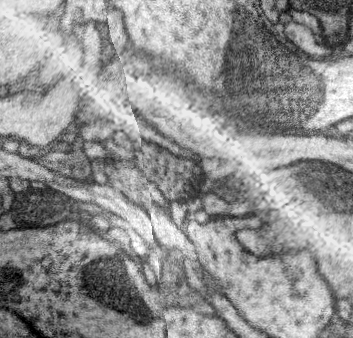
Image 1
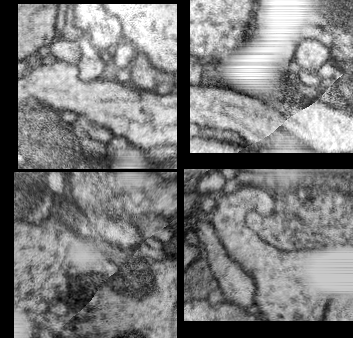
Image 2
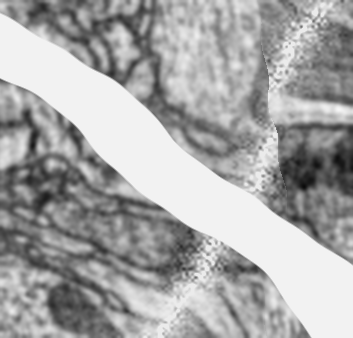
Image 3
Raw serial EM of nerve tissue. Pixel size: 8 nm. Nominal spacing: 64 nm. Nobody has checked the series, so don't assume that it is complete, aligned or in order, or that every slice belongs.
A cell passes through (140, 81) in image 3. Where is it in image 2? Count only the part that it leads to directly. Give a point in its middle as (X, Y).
(145, 77)

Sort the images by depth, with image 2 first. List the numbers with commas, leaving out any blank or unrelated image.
2, 1, 3

